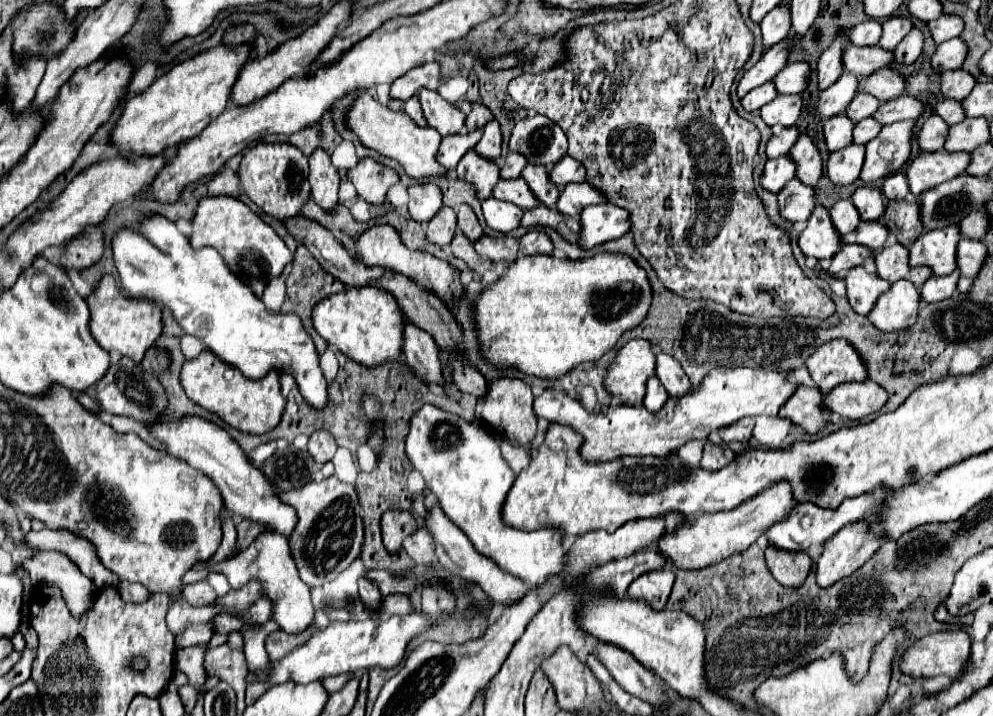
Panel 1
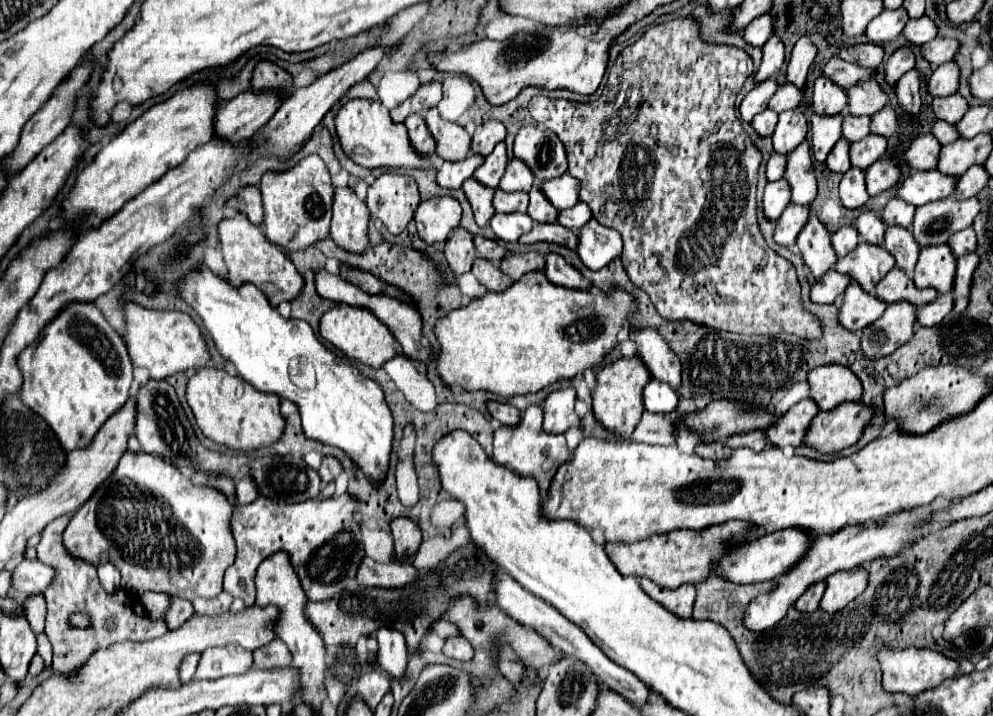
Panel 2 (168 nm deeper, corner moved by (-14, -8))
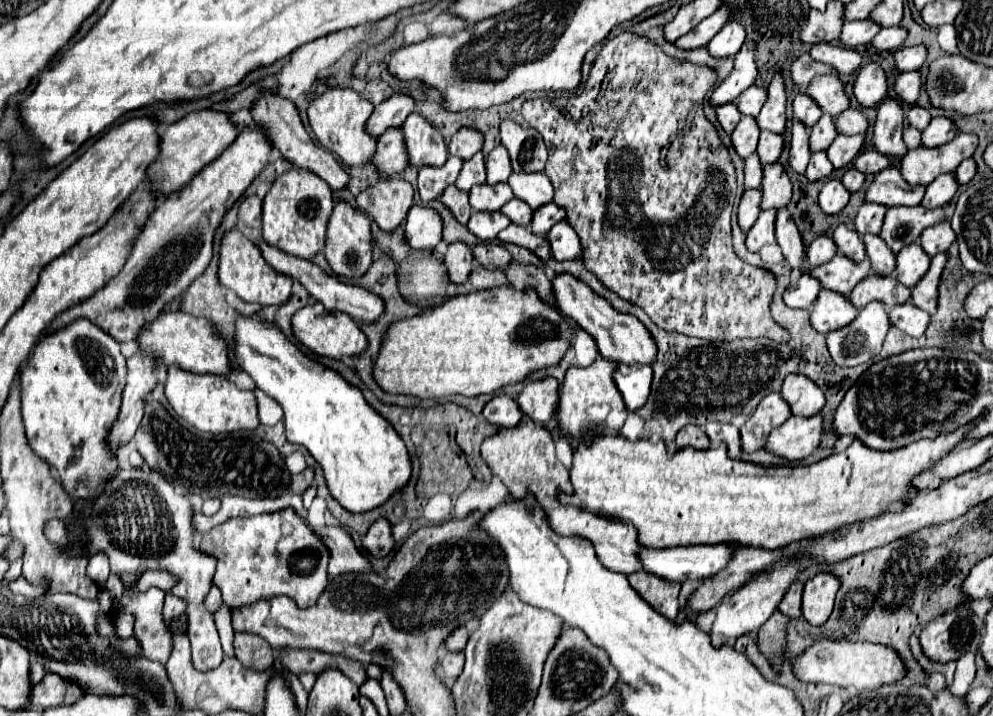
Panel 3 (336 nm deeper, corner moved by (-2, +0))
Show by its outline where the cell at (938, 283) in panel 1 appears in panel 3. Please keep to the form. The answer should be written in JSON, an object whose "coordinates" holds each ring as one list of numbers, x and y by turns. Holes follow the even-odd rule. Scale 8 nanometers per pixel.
{"coordinates":[[912,302,890,308,888,316,894,326,898,326,900,330,904,330,906,334,910,334,914,338,922,336,928,328,928,322,930,322,930,314]]}

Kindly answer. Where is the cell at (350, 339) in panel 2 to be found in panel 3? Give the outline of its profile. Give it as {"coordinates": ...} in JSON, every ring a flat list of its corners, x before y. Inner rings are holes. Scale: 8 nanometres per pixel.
{"coordinates":[[310,304,292,316,292,328,298,340,320,356,330,356,340,360,348,356,360,356,368,348,366,334,358,326,358,322,352,320,352,316,346,316,346,312,326,312,326,314,314,316,314,304]]}

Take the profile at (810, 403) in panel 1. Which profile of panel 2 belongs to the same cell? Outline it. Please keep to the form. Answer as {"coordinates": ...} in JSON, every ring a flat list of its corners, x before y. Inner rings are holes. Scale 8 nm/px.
{"coordinates":[[804,398,798,404,794,404,788,412,780,414,774,424,770,424,764,432,768,438,768,444,786,448,786,446,800,446,802,438,806,434,806,426,810,420,818,414,818,406,812,398]]}

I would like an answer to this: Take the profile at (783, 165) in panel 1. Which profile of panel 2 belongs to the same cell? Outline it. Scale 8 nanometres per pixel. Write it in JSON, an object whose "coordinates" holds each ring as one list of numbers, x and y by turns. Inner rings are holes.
{"coordinates":[[786,180,768,182,764,188,764,198,762,198,764,218,770,222,776,222,780,214,784,212,784,208,788,206,788,202,790,202,790,186,786,184]]}

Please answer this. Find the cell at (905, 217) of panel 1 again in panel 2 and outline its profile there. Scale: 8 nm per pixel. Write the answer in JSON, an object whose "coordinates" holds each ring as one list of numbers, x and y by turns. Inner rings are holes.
{"coordinates":[[898,226,886,228,884,248,894,256,896,266,900,270,904,270,906,274,912,274,912,270,916,266,916,260,918,260,920,246,916,244,916,240,914,240,910,230,898,228]]}

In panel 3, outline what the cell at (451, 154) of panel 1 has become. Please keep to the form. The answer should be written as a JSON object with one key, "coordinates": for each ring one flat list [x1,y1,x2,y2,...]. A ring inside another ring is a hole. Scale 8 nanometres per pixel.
{"coordinates":[[450,156,444,166,426,166,426,168,420,168,420,174,418,174,418,192,420,192,422,202,428,202,428,200,434,200,434,198,442,196,444,188,450,186,452,182,456,182,462,164,464,164,462,158]]}

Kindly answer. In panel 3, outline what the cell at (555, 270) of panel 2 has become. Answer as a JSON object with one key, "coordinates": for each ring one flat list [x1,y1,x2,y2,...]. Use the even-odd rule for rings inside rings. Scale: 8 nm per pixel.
{"coordinates":[[562,272,552,278,552,294,560,312,570,316,582,330,596,338,598,350,604,358,618,364,652,364,656,360,658,346,648,328,640,320,636,320,636,316,614,310,606,298,592,292,588,284,582,284,582,280,572,276,570,272]]}

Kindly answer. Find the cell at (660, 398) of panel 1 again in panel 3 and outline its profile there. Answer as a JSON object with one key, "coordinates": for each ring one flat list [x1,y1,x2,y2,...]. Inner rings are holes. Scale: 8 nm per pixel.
{"coordinates":[[618,364,614,372,616,386,626,402,628,410,638,410,646,404,650,398,650,388,652,388,652,366,644,364,632,364,624,366]]}

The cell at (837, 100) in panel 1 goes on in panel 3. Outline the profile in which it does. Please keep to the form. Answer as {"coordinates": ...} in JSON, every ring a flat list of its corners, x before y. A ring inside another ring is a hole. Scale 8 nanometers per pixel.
{"coordinates":[[794,120,792,142,790,142,790,166,798,174,804,174,804,170,808,166,808,160,810,160,808,138,810,138,810,130,800,120]]}

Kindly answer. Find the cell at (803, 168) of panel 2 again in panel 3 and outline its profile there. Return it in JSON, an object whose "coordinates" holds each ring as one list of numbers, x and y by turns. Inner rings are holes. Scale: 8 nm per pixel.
{"coordinates":[[780,160,764,166,764,180,762,180,762,210,768,208,784,208,792,198,792,180,784,172]]}

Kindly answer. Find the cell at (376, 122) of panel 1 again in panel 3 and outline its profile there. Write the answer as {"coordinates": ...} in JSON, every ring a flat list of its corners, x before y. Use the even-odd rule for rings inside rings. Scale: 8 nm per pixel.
{"coordinates":[[330,88,324,94,316,96,308,106,310,126,318,138,318,142,334,152,348,166,366,166,372,162,372,156,378,148,378,136,366,132,366,122,372,114,372,102,358,96,348,88]]}

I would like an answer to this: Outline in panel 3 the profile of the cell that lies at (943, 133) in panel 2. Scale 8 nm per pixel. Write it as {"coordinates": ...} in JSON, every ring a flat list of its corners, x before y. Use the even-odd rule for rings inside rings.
{"coordinates":[[906,126,904,128,904,140,906,140,906,146,908,148,918,148,922,144,922,132,918,128]]}

